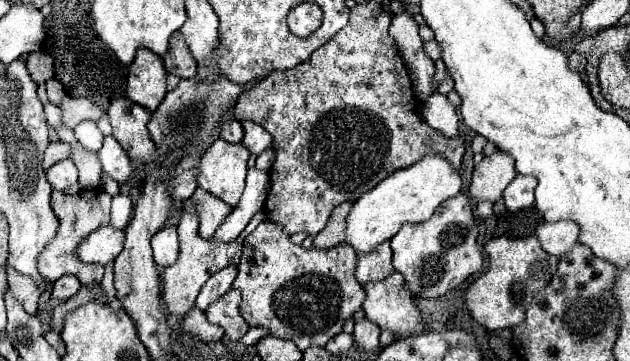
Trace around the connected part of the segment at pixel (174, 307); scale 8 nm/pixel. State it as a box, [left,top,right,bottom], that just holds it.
[162,201,265,316]

